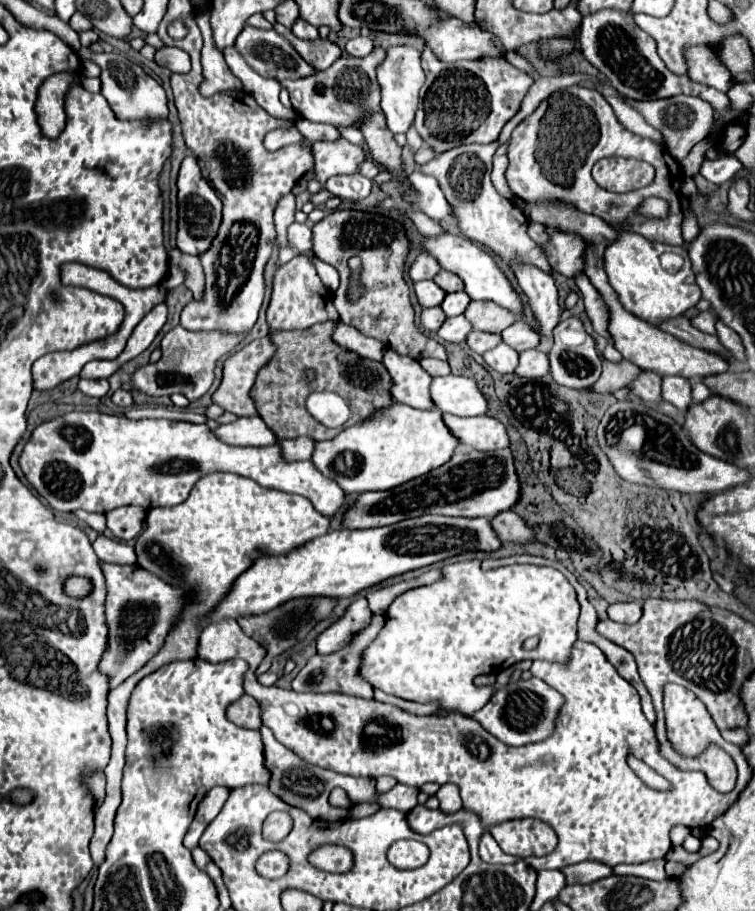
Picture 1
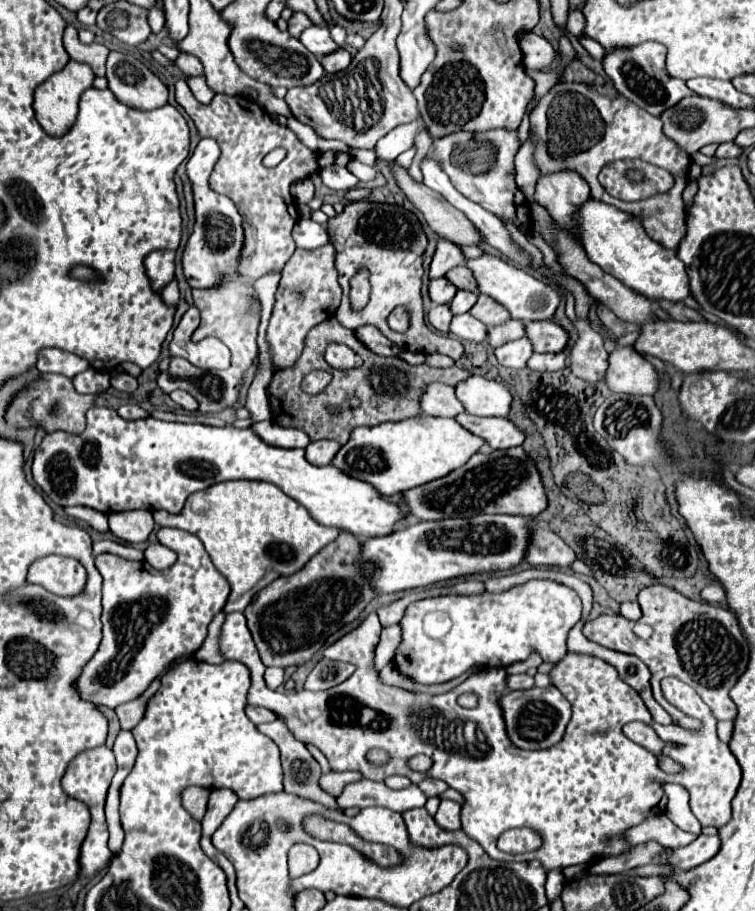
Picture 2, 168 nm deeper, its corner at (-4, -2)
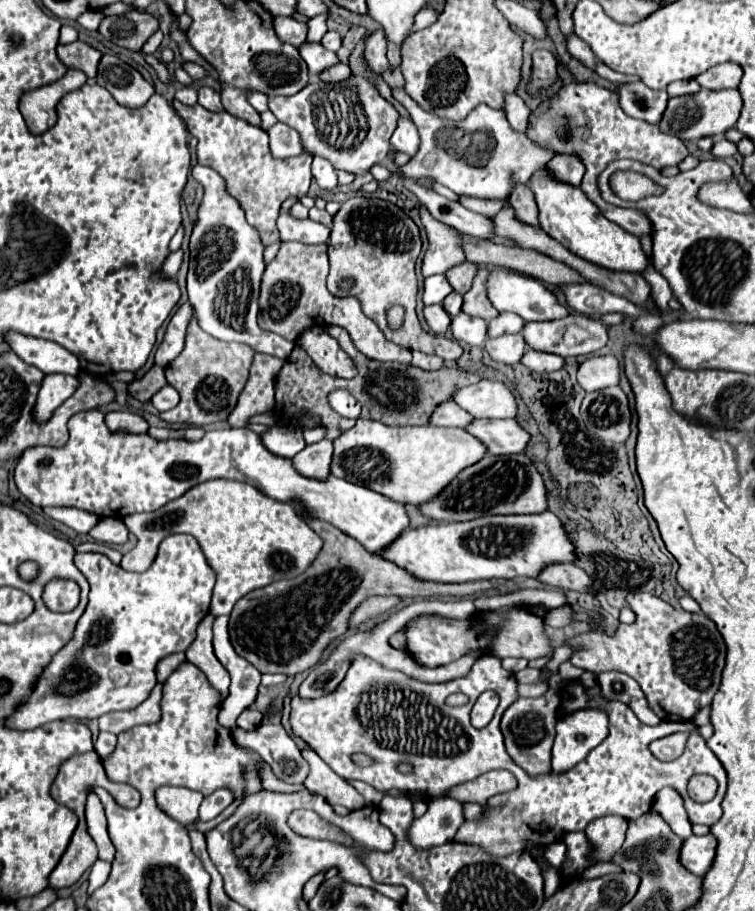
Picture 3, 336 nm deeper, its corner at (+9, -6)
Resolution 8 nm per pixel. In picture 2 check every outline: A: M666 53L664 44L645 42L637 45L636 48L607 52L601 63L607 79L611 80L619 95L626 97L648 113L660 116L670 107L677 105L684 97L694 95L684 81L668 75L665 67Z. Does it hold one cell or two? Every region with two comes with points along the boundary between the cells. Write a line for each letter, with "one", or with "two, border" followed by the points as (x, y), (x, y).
A: one

